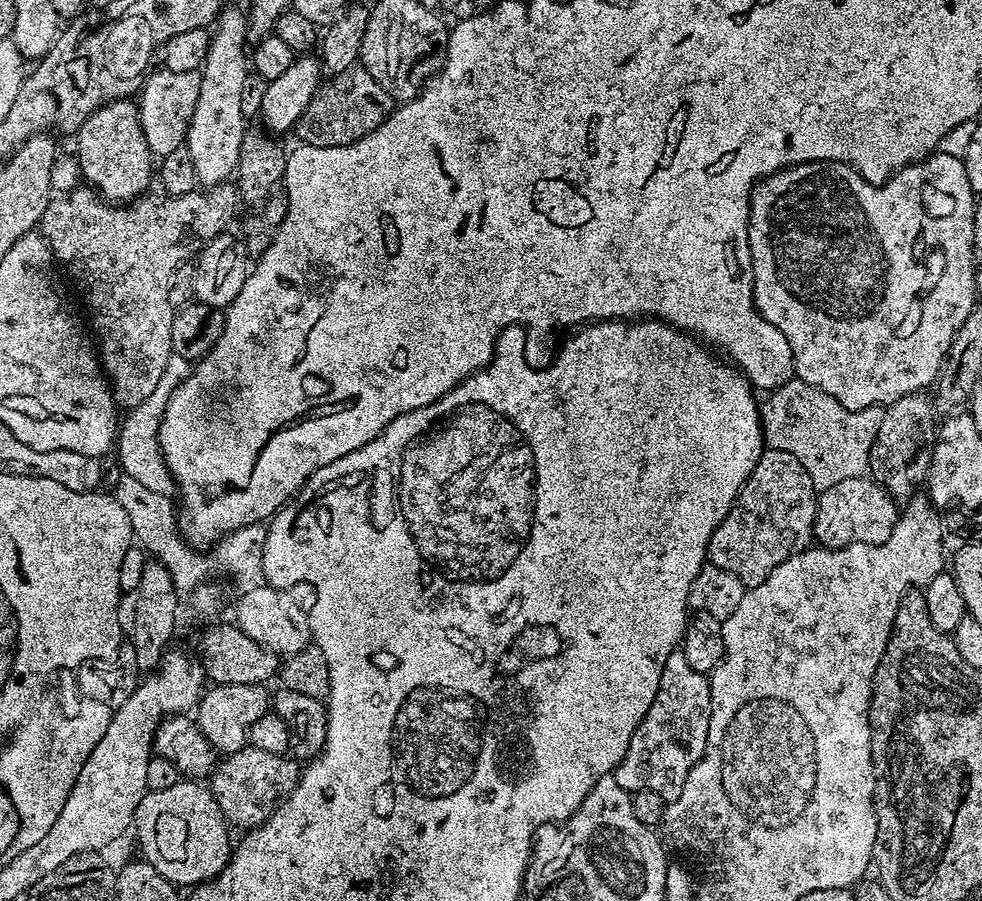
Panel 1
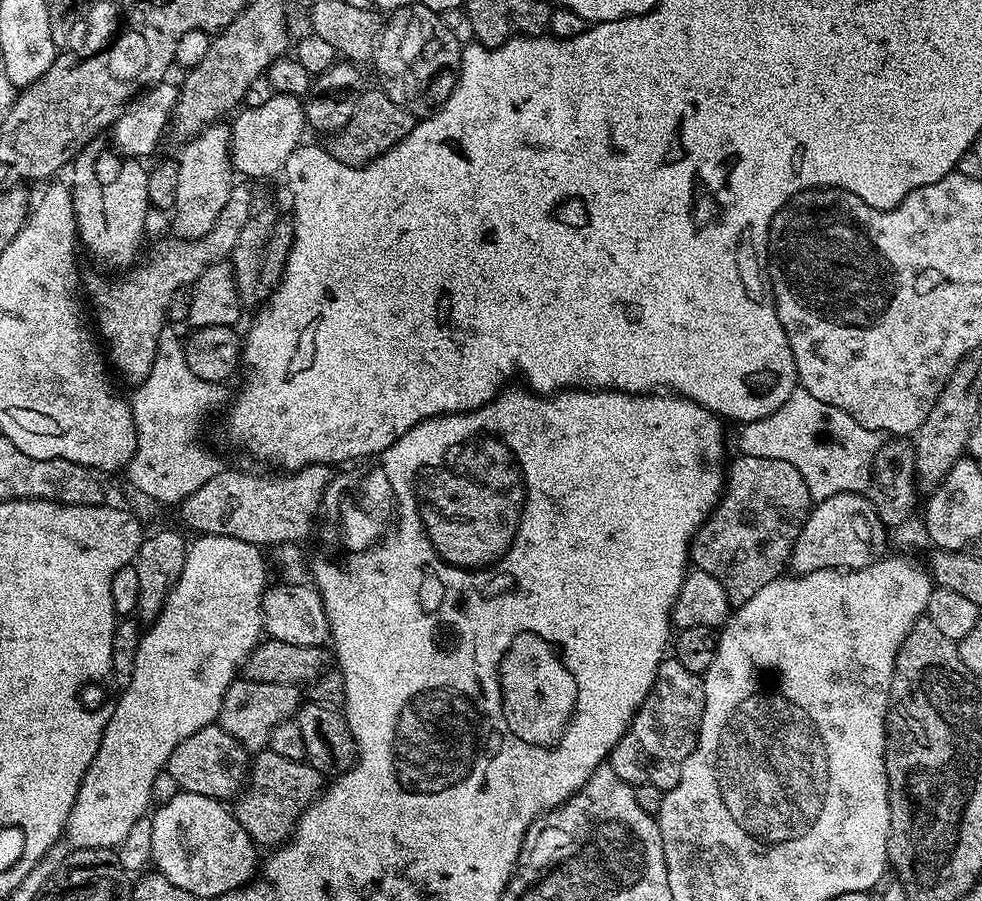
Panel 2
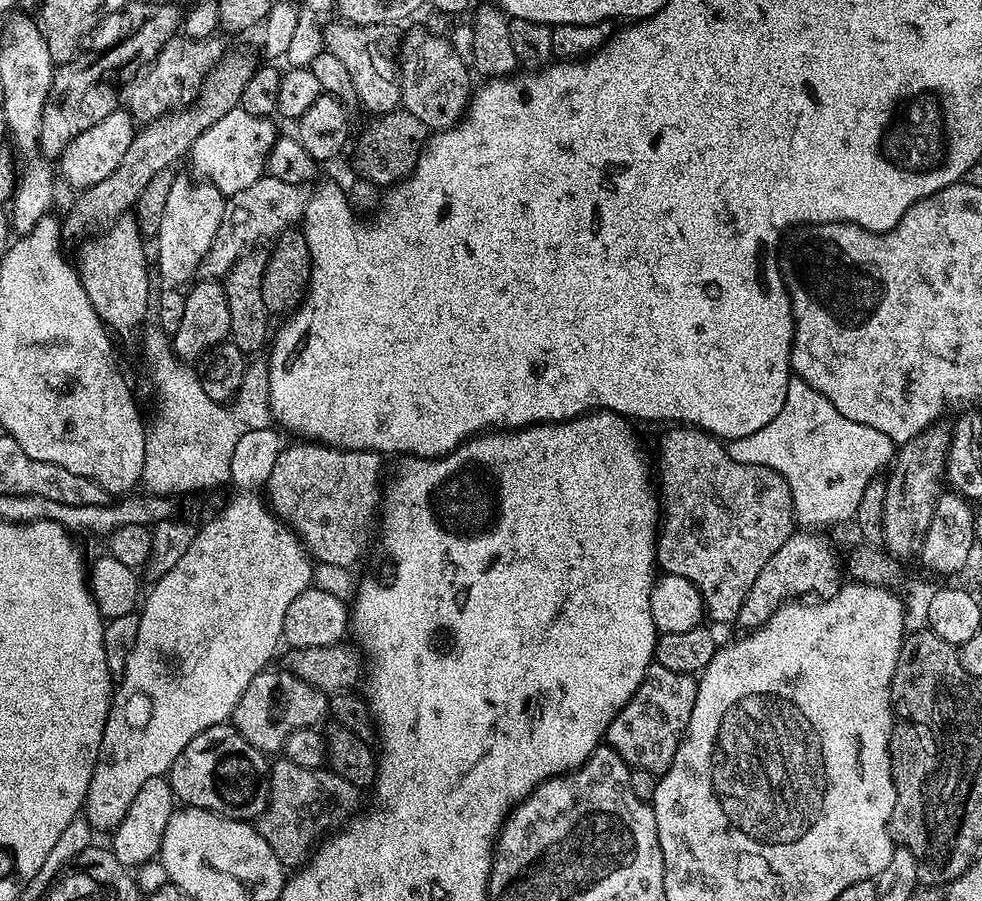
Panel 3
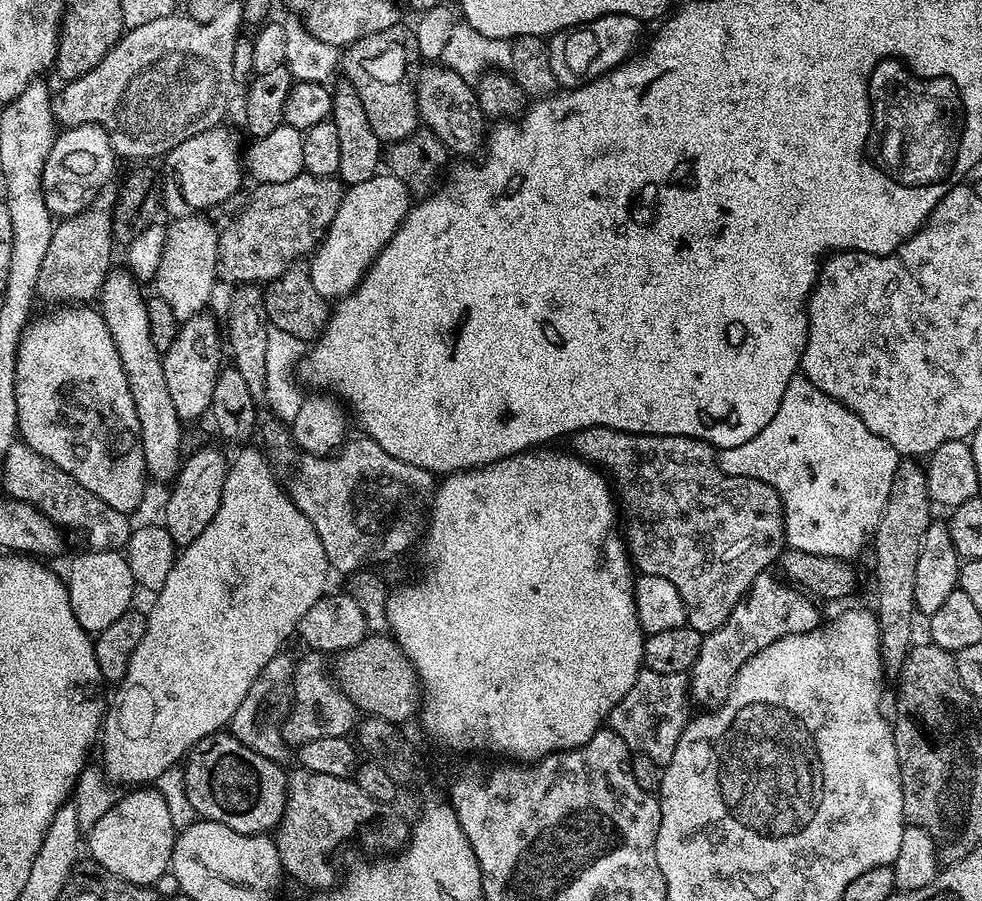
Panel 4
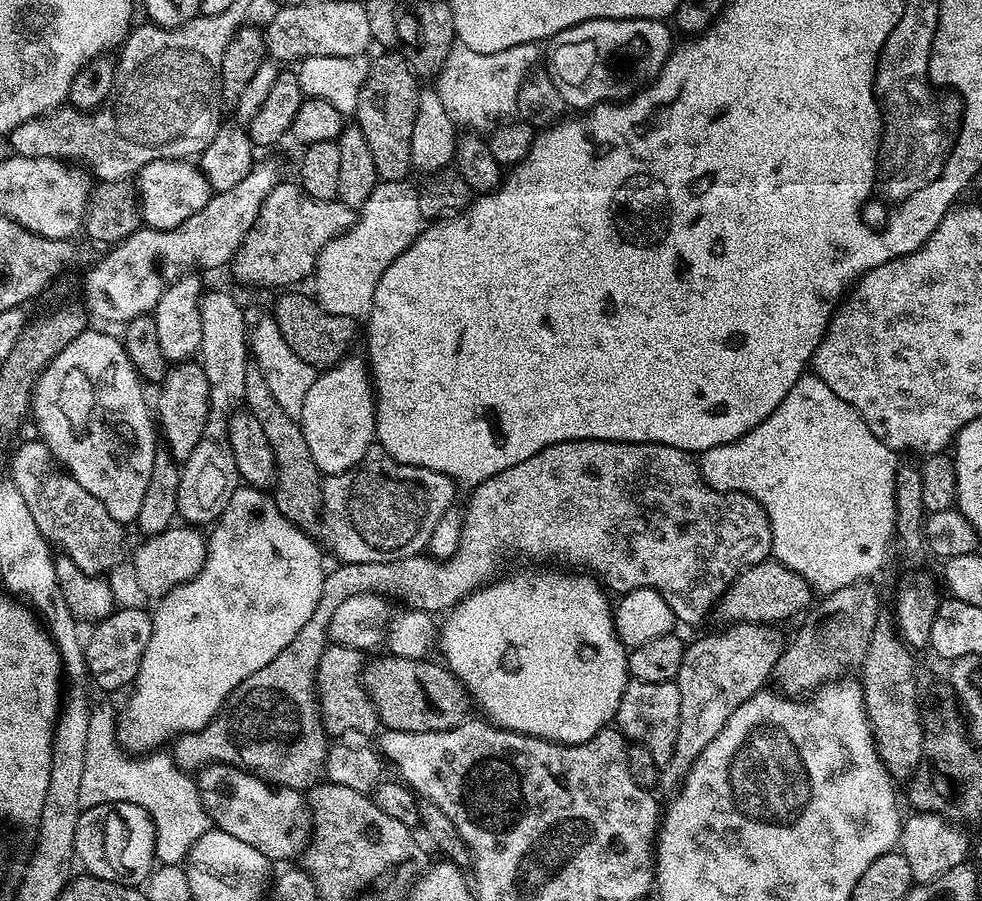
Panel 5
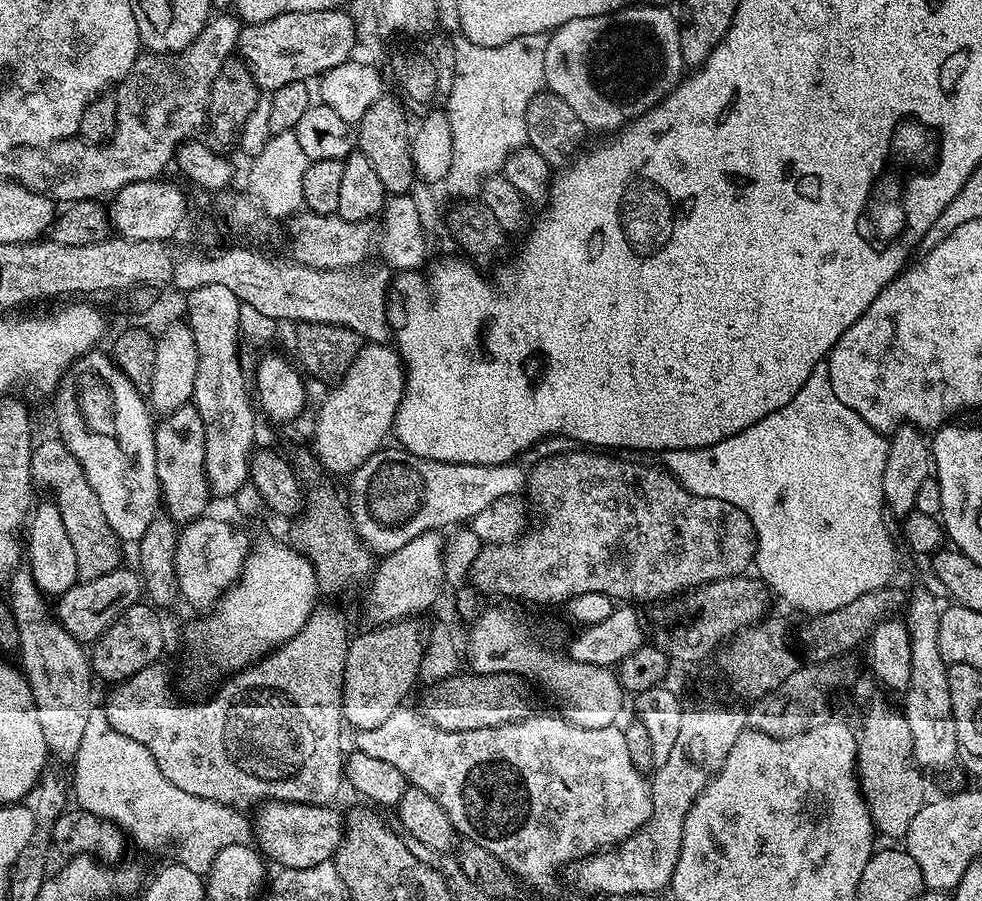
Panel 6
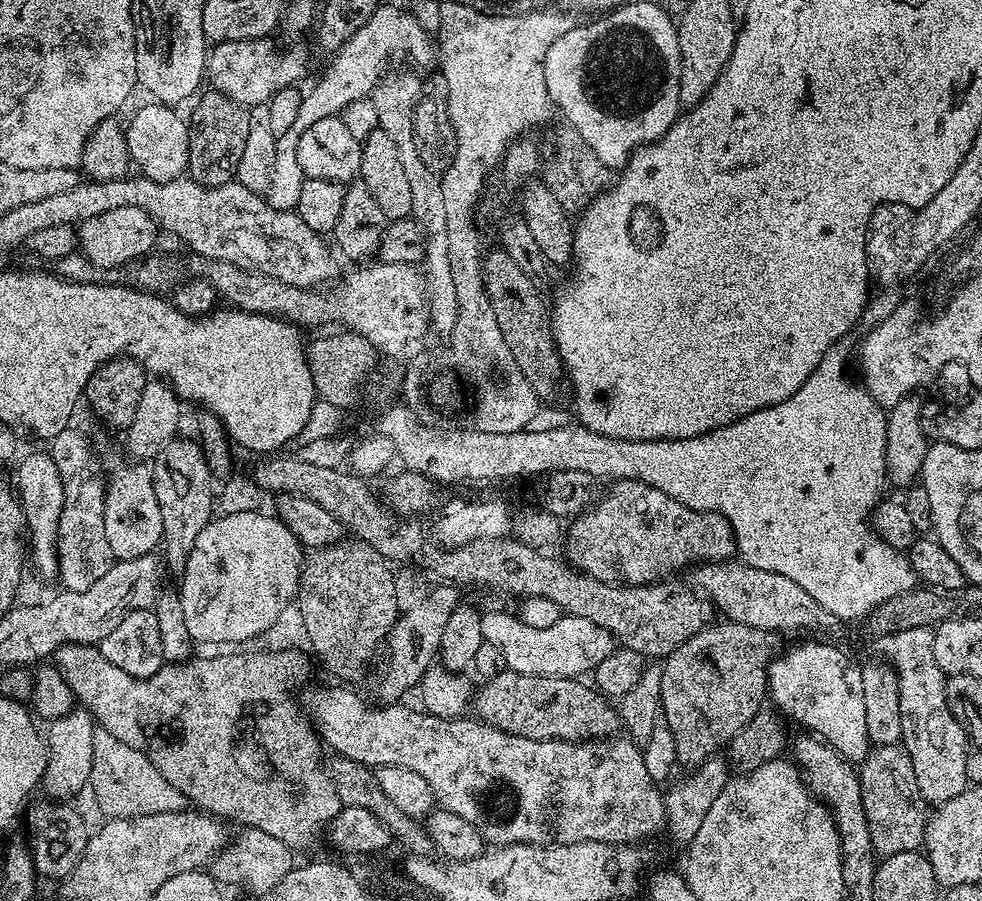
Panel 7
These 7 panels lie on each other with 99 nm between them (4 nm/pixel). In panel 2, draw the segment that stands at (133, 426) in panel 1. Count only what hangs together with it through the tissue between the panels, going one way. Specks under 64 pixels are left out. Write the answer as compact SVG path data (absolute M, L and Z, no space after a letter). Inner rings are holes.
M170 326L162 330L154 366L130 398L136 451L128 463L126 475L132 490L146 494L162 506L179 505L224 468L214 453L196 446L196 440L206 416L220 404L227 403L227 387L208 383L190 369L186 363L183 339L174 331Z

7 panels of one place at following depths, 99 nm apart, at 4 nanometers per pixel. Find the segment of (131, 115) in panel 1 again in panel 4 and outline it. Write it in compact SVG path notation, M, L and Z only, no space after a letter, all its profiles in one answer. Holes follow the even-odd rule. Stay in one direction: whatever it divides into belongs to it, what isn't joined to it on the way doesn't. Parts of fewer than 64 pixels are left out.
M111 271L105 277L98 297L98 310L106 322L107 330L114 341L122 370L126 373L130 396L134 401L142 438L145 473L158 482L169 483L175 479L184 460L182 454L183 421L177 416L170 390L167 389L163 355L154 346L149 332L149 312L139 283L127 271Z

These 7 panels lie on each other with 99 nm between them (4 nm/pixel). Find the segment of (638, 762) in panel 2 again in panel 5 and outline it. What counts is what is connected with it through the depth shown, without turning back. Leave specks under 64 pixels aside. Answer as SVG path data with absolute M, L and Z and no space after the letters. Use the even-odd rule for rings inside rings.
M629 679L628 689L622 694L622 702L618 702L615 727L619 728L625 741L641 744L650 750L651 757L663 770L674 754L674 746L678 742L678 722L682 702L678 698L678 686L674 682L642 682Z

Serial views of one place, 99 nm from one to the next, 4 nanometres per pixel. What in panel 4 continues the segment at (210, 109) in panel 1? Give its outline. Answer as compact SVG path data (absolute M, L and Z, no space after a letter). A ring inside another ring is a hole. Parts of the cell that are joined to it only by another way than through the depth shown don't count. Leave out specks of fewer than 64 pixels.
M184 214L181 220L167 225L162 258L154 281L155 295L162 298L174 310L177 321L183 322L191 316L205 311L212 287L218 284L218 261L220 259L220 232L204 214Z

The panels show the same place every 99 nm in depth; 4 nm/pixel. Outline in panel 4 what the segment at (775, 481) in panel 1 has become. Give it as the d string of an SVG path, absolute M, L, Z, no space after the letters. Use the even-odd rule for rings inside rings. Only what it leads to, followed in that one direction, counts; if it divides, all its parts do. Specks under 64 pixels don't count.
M587 428L575 433L571 437L571 451L582 460L587 460L589 464L603 470L614 481L614 495L622 509L622 520L628 525L623 525L622 535L624 543L628 545L628 555L631 556L635 571L642 576L653 576L654 578L666 578L666 582L674 582L674 590L682 594L682 602L686 606L687 627L698 630L702 634L707 634L718 630L730 618L734 606L748 595L752 588L752 583L758 577L765 575L768 568L777 563L781 552L785 551L786 541L784 538L784 511L780 505L780 499L774 489L769 484L754 478L745 476L727 476L720 469L720 461L712 445L704 440L695 440L689 436L651 436L650 434L634 434L633 432L623 432L613 428Z

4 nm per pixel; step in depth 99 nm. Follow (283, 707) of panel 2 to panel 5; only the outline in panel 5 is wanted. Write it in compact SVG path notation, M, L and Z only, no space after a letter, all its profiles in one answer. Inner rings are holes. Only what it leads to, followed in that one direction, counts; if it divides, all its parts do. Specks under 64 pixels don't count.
M329 643L325 648L316 671L320 714L324 721L325 732L329 734L361 732L362 735L368 736L372 731L375 733L381 727L374 702L364 689L365 663L366 656L361 649L333 643Z

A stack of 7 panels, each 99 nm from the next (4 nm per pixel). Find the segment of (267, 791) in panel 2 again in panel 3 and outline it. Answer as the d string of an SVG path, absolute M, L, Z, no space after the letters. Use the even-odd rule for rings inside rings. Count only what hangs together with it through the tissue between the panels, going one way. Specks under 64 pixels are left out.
M283 758L277 760L268 773L268 805L254 826L270 842L270 850L278 854L285 869L295 870L308 862L318 841L327 837L330 830L357 815L361 793L356 785L335 776L327 767L303 768Z

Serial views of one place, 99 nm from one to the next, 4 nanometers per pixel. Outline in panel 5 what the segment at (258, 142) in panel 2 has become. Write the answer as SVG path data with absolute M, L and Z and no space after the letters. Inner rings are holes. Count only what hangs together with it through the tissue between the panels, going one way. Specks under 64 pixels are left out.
M188 160L150 162L146 166L142 166L142 170L136 173L134 183L140 198L141 221L147 227L158 230L170 230L174 226L182 226L182 222L186 222L186 218L190 218L190 214L198 214L198 210L202 210L202 206L206 206L206 202L210 202L210 198L214 194L210 182L204 177L203 172L195 163Z

